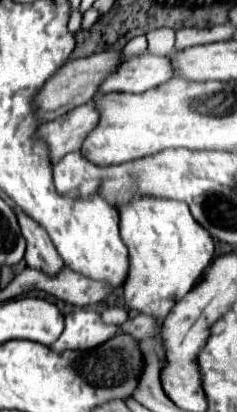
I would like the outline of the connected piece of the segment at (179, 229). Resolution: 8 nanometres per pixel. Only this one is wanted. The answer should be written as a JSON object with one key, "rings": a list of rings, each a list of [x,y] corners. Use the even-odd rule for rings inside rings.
{"rings":[[[136,197],[120,211],[120,235],[130,251],[130,273],[124,283],[128,309],[164,319],[204,273],[214,257],[214,239],[194,221],[182,201]]]}

